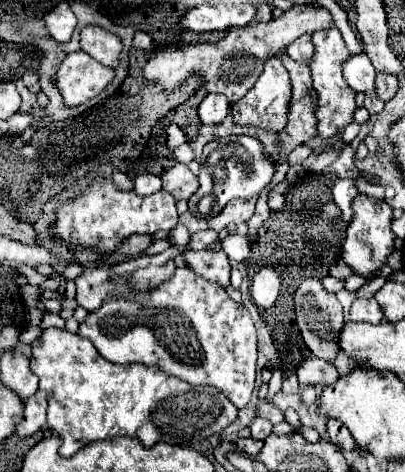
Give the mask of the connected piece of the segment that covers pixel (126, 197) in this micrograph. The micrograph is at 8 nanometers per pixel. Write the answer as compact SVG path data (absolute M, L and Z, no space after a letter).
M98 179L82 197L72 203L64 203L58 209L58 219L52 227L54 237L68 241L72 247L86 245L102 253L114 251L122 239L140 231L170 231L178 223L176 201L168 191L140 197L134 191L122 193L112 179Z

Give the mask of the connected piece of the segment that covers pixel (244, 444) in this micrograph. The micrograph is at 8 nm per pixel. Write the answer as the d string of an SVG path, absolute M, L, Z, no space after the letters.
M238 439L238 451L242 451L242 453L246 453L246 455L256 455L260 449L262 449L262 441L256 441L256 439Z

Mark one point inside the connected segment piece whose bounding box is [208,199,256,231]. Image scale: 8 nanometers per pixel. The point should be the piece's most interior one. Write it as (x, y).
(238, 210)

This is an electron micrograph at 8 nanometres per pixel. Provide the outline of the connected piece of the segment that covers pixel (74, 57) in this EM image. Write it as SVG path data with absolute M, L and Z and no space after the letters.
M84 51L70 53L58 69L58 87L66 107L80 105L96 97L112 79L114 71L94 61Z

